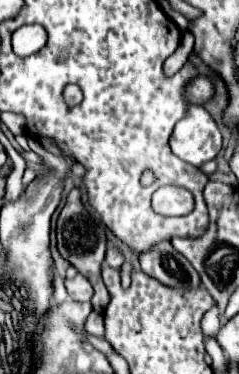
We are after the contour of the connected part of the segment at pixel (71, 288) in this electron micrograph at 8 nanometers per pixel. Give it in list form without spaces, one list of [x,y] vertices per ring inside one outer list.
[[[80,274],[74,280],[66,280],[66,290],[68,290],[70,298],[76,302],[90,302],[94,296],[90,282],[86,278],[82,278]]]

